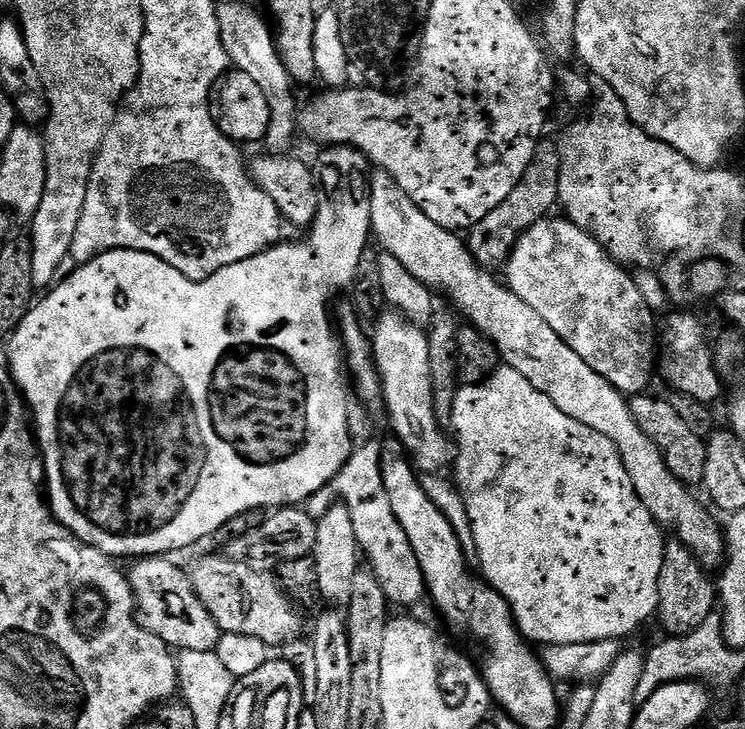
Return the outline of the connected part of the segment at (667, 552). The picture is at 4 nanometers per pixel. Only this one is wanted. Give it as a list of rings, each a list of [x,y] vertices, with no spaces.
[[[679,542],[664,546],[662,570],[658,574],[658,621],[669,637],[687,636],[714,612],[718,604],[718,588],[708,581],[709,573],[692,557],[692,551]]]

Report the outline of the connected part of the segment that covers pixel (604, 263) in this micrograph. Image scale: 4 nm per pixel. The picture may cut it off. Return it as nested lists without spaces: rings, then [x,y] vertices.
[[[567,218],[552,219],[540,220],[520,235],[508,255],[508,263],[502,268],[502,272],[508,275],[506,287],[518,294],[526,306],[542,314],[542,318],[546,318],[546,326],[550,326],[550,330],[554,330],[554,334],[558,334],[558,338],[562,338],[570,350],[590,366],[590,370],[602,374],[602,378],[623,392],[625,397],[647,393],[648,383],[652,376],[654,380],[654,369],[658,364],[658,320],[653,309],[644,306],[635,279],[624,273],[627,271],[608,255],[603,244]]]

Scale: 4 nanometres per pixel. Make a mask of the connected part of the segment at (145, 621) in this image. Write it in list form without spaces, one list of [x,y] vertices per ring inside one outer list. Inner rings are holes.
[[[140,558],[127,573],[132,585],[132,597],[136,600],[136,610],[140,625],[151,636],[158,637],[172,650],[213,651],[220,638],[221,630],[210,618],[210,610],[202,606],[187,571],[184,572],[168,558]]]

